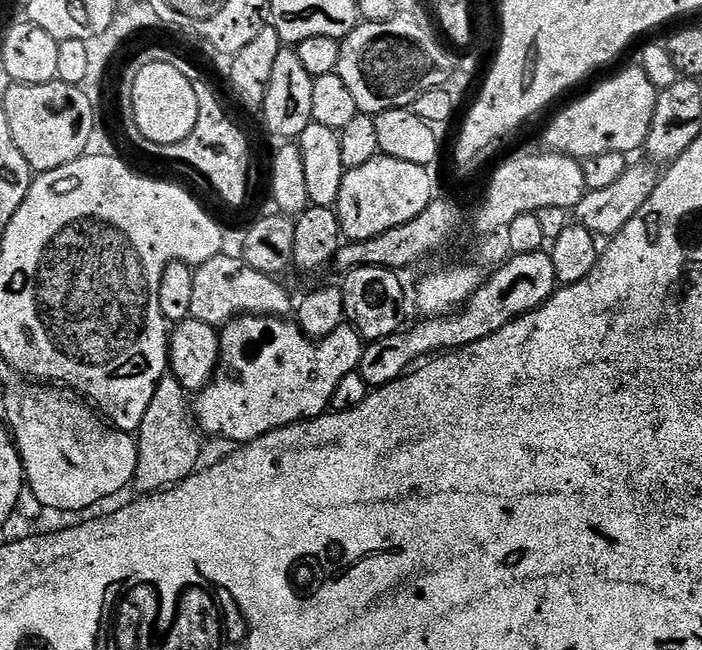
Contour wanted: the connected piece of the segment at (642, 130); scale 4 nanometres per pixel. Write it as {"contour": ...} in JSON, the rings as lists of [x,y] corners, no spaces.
{"contour":[[[632,66],[609,80],[604,80],[593,92],[585,94],[581,100],[573,102],[569,108],[564,108],[552,120],[552,125],[544,132],[543,147],[549,152],[560,152],[563,156],[572,156],[575,160],[587,162],[602,154],[633,154],[643,149],[646,138],[650,134],[650,122],[654,122],[657,90],[654,82],[646,78],[639,66]]]}

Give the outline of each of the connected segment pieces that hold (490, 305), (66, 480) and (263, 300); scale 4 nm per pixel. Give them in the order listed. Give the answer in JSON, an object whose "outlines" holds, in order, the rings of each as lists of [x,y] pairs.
{"outlines":[[[[547,251],[512,254],[507,259],[509,260],[493,276],[491,273],[485,279],[484,285],[472,295],[460,311],[450,316],[421,319],[421,324],[412,329],[409,327],[392,336],[371,341],[364,349],[364,356],[360,359],[358,369],[369,389],[381,388],[394,382],[425,358],[465,348],[482,338],[490,338],[490,334],[502,330],[502,326],[514,322],[520,316],[525,316],[527,312],[533,312],[552,297],[558,285],[554,274],[554,262]]],[[[44,382],[24,383],[28,384],[16,384],[13,388],[5,390],[4,412],[8,415],[6,424],[10,429],[10,435],[16,445],[16,449],[20,452],[20,460],[24,463],[24,475],[26,477],[27,487],[30,489],[30,496],[32,492],[33,498],[36,499],[42,507],[53,508],[56,512],[84,512],[87,508],[92,508],[95,504],[100,504],[103,500],[108,500],[111,496],[118,495],[127,484],[129,487],[129,485],[135,481],[136,467],[138,466],[138,450],[136,449],[137,437],[133,435],[133,433],[123,432],[120,428],[105,422],[79,395],[77,395],[77,393],[63,386],[49,386]]],[[[221,254],[210,258],[210,262],[199,265],[194,271],[194,291],[190,294],[190,316],[198,322],[206,322],[211,328],[221,326],[235,320],[237,316],[279,316],[288,318],[294,312],[294,300],[286,289],[280,285],[281,281],[275,276],[267,276],[251,268],[239,255],[228,256]]]]}

